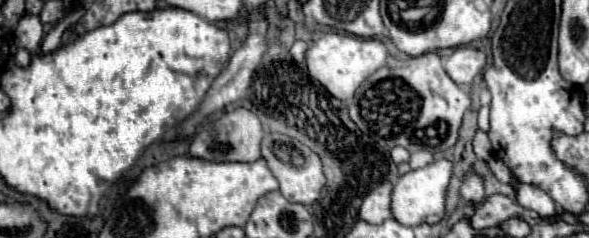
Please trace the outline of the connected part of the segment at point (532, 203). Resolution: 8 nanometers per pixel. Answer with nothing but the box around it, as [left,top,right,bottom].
[516,184,556,218]

